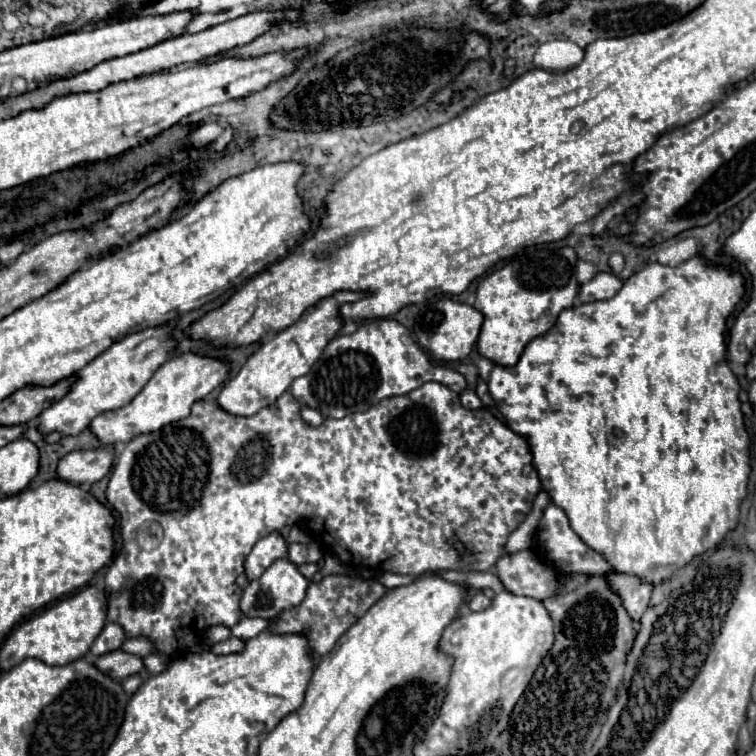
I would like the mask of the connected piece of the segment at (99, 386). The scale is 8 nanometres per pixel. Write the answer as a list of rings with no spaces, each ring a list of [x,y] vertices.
[[[160,325],[132,333],[126,339],[108,347],[98,357],[94,357],[86,367],[74,373],[74,383],[70,385],[70,391],[58,403],[50,405],[40,413],[38,431],[42,435],[50,435],[54,431],[64,435],[78,435],[90,425],[96,415],[128,405],[148,383],[154,371],[168,359],[168,353],[174,347],[170,331],[172,327]]]

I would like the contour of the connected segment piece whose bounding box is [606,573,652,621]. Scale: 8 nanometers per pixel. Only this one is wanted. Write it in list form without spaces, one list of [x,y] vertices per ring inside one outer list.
[[[608,573],[606,581],[608,581],[610,589],[622,599],[622,605],[628,611],[630,619],[640,621],[642,613],[648,607],[652,585],[638,581],[638,577],[626,577],[620,573]]]

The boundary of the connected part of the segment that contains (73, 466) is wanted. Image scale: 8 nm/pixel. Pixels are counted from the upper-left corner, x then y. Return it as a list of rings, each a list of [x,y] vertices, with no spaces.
[[[102,447],[96,451],[74,451],[58,461],[58,479],[68,483],[96,483],[112,469],[112,451]]]

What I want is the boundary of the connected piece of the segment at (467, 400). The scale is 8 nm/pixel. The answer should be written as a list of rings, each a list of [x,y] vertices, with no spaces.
[[[466,389],[462,395],[460,395],[460,401],[466,409],[482,409],[482,401],[478,399],[478,395],[472,391],[472,389]]]

